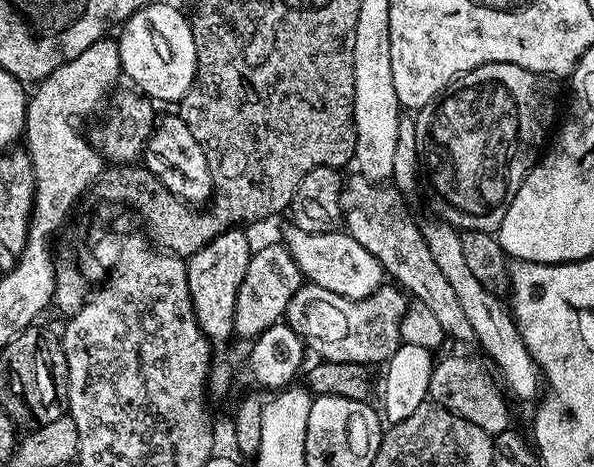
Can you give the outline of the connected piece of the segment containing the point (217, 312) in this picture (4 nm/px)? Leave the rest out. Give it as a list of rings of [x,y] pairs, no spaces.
[[[240,227],[225,229],[223,233],[210,239],[210,243],[202,247],[202,251],[187,258],[190,299],[194,303],[194,313],[200,329],[216,347],[226,344],[236,333],[238,291],[246,279],[246,271],[254,252],[254,245],[248,242],[248,237],[242,230]]]

